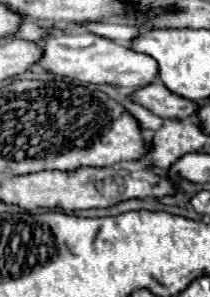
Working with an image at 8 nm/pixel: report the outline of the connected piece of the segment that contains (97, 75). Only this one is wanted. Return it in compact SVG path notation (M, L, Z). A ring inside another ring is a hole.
M53 33L43 39L43 55L39 63L45 71L75 79L81 83L107 83L113 87L143 87L157 77L157 61L149 55L135 53L115 41L93 33Z

